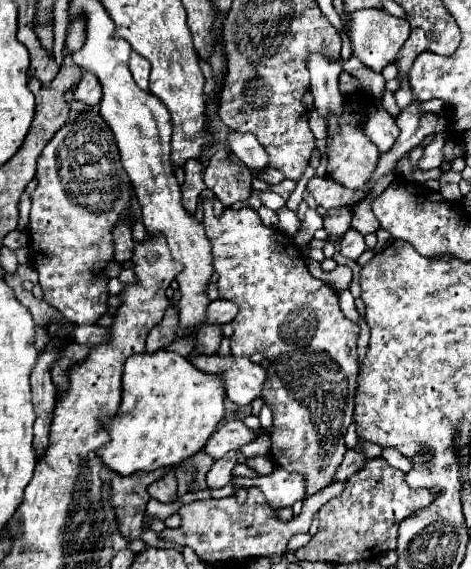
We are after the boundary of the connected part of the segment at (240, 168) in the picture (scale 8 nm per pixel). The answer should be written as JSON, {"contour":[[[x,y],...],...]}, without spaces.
{"contour":[[[215,154],[215,156],[209,160],[209,166],[207,166],[205,172],[203,172],[203,180],[205,180],[207,188],[215,192],[215,196],[223,202],[225,208],[233,206],[235,202],[247,200],[247,198],[249,198],[249,190],[251,190],[251,182],[253,182],[253,174],[249,172],[249,168],[235,156],[231,154],[228,156],[231,156],[232,160],[221,160],[221,158],[217,158],[217,154]]]}

